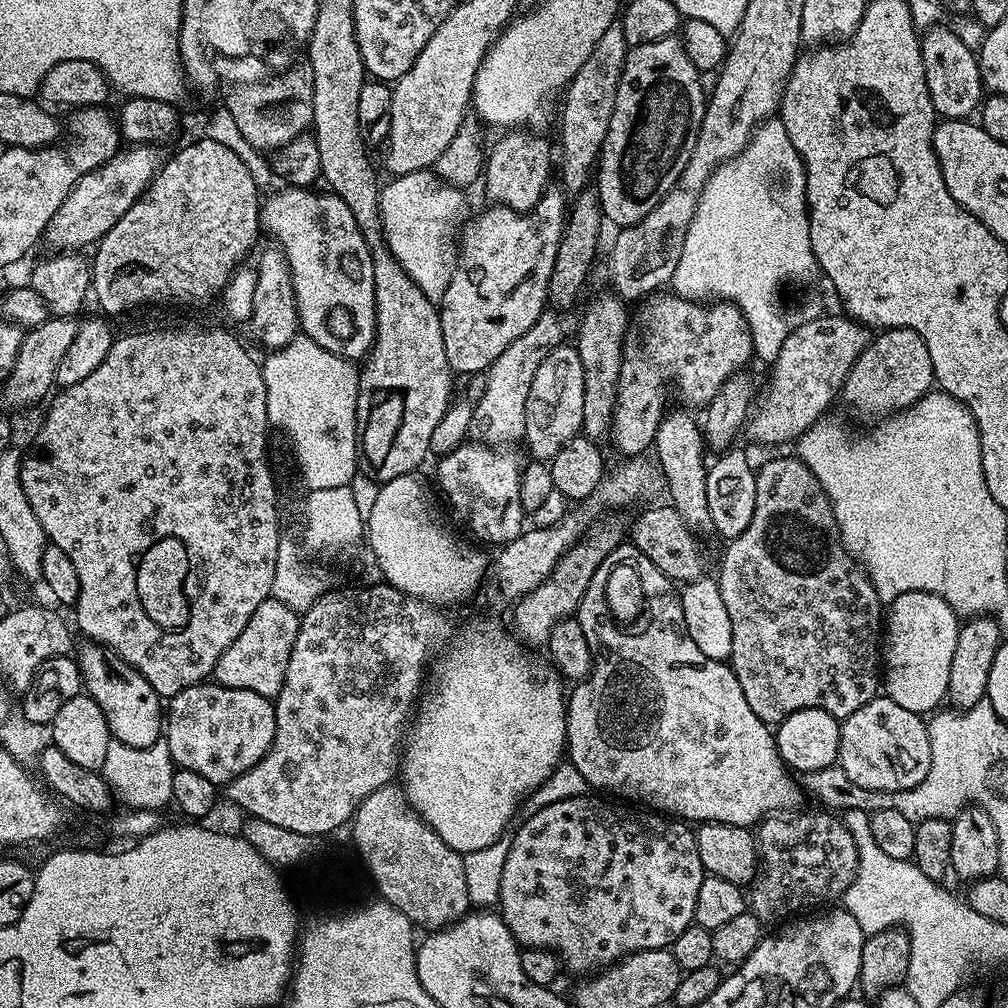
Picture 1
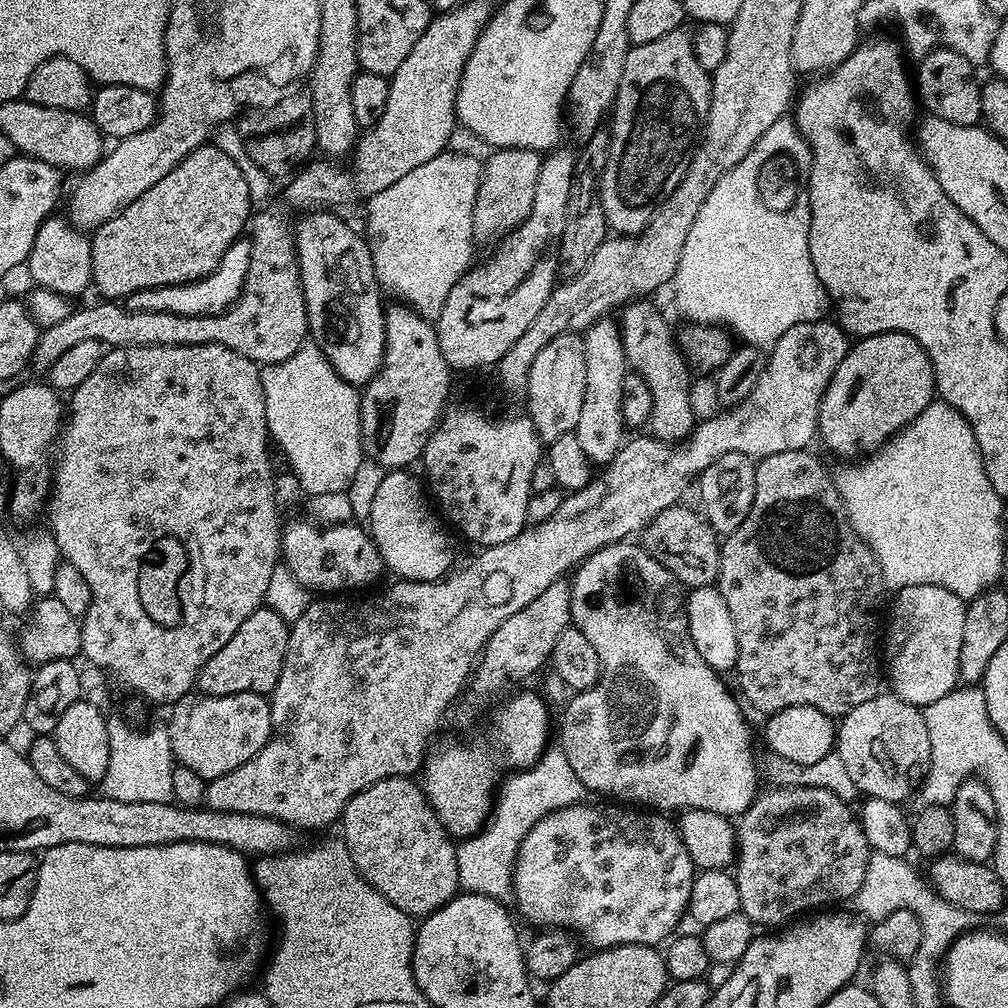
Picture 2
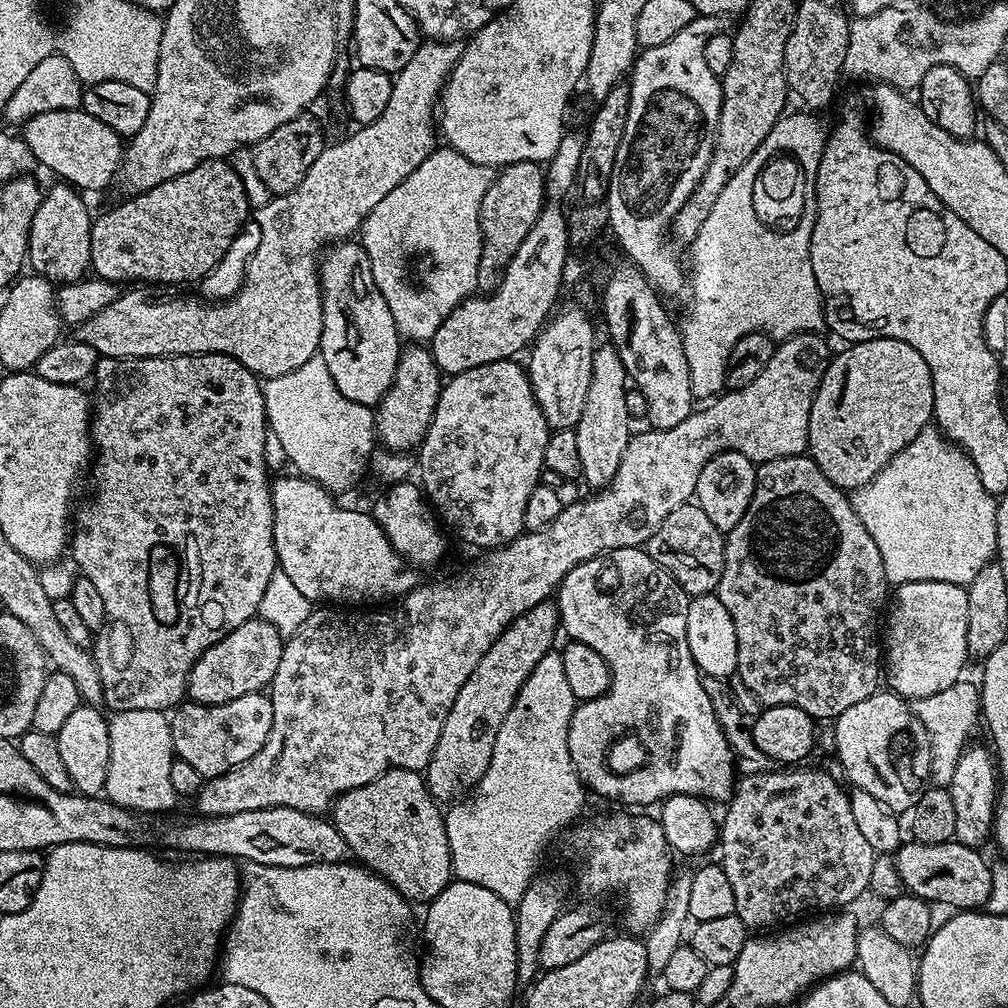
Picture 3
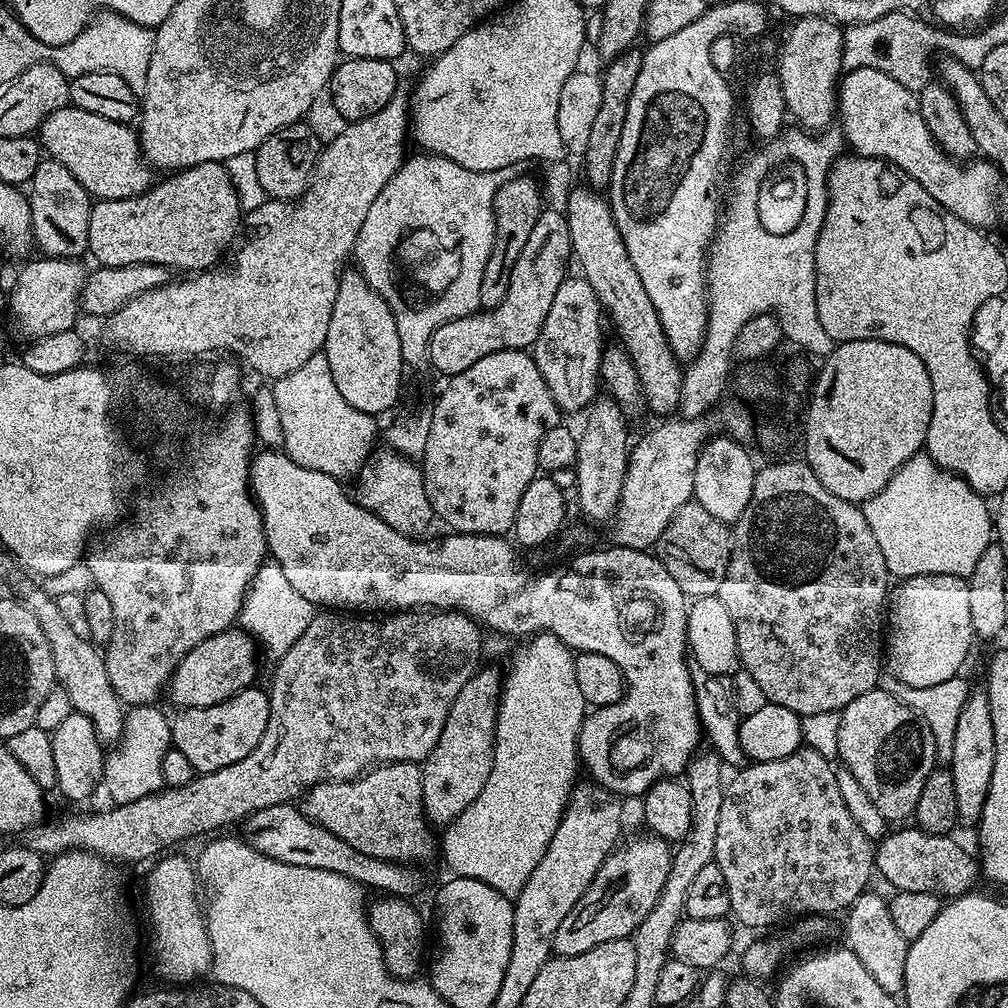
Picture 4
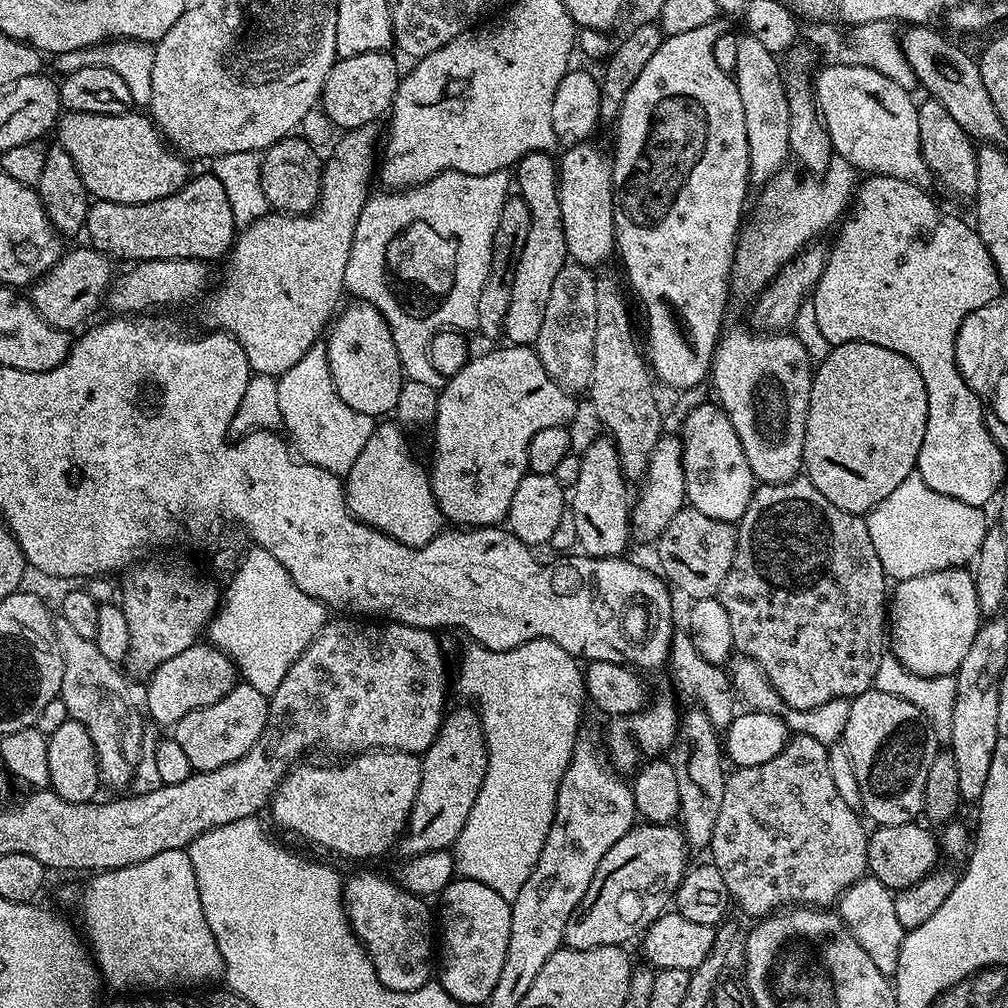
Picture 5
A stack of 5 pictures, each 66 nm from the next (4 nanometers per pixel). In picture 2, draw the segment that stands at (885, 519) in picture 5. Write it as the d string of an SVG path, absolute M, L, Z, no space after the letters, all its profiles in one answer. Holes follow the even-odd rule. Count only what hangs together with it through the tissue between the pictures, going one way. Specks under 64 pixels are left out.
M933 402L930 406L926 406L926 410L922 410L922 414L914 422L910 422L901 432L887 440L877 452L871 453L859 462L852 462L844 466L840 473L835 473L834 479L850 526L876 555L876 561L880 563L880 576L889 589L899 590L906 586L922 586L923 584L942 586L967 602L973 596L977 596L979 592L983 592L997 583L996 579L999 578L1000 571L1004 568L1004 524L1000 519L1004 516L1005 501L994 490L994 486L990 486L990 478L984 469L976 435L966 422L964 415L956 408L951 408L943 402Z

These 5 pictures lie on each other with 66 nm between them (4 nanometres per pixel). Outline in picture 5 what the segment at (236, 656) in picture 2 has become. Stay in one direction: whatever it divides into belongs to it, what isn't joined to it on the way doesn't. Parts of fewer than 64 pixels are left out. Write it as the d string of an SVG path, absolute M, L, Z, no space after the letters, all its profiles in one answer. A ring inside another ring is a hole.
M197 642L182 650L182 654L166 658L166 662L155 668L147 680L148 689L144 692L144 704L148 707L147 719L152 719L156 724L174 726L186 718L190 710L218 702L218 698L222 698L238 683L238 673L236 665L221 648L213 648L208 642Z

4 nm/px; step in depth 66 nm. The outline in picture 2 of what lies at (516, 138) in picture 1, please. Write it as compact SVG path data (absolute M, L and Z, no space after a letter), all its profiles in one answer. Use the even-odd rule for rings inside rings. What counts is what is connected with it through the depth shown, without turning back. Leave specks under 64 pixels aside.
M502 148L491 153L488 164L483 165L480 178L480 189L474 202L474 218L472 219L472 239L487 250L497 247L505 238L512 235L520 225L530 219L532 207L536 201L536 191L540 181L540 169L542 167L541 153L525 148Z

